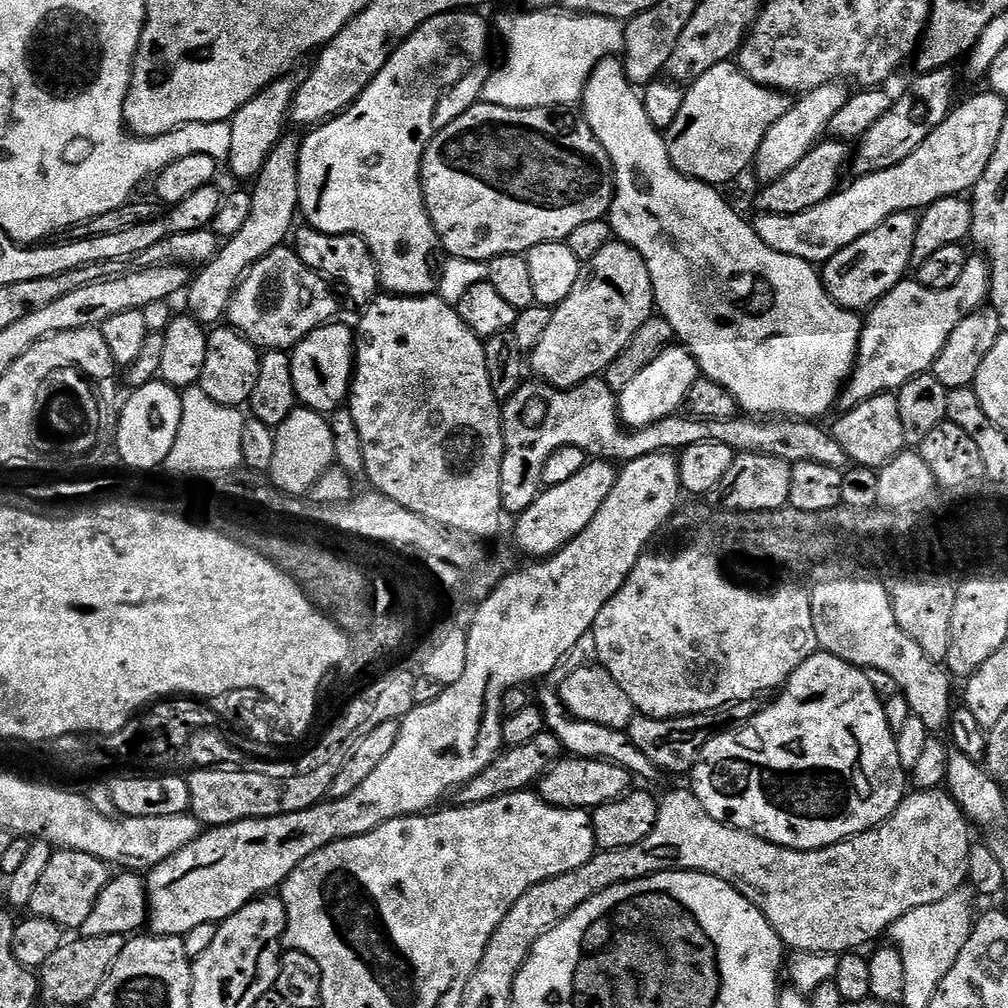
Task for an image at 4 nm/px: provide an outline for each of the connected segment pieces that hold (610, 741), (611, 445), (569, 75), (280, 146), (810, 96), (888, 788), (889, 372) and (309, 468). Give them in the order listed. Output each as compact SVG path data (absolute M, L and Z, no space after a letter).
M555 687L544 688L540 692L538 707L544 715L544 727L558 738L561 749L568 756L578 756L583 760L605 760L611 764L622 766L627 772L631 772L633 777L644 780L652 780L658 776L658 770L638 746L634 746L632 739L628 737L625 730L610 730L610 726L594 726L594 722L582 722L574 718L566 710L562 702L559 691Z
M602 378L587 380L573 388L556 388L552 384L524 382L515 394L503 401L502 423L504 425L504 457L500 467L500 489L502 490L502 506L504 512L519 514L525 512L533 504L542 491L544 479L542 470L546 470L546 462L552 454L563 448L581 448L589 457L609 462L627 462L649 456L655 452L669 454L679 453L690 446L698 446L698 442L718 442L722 446L730 446L737 454L753 452L766 454L774 458L782 458L788 464L798 462L822 462L824 466L834 466L841 470L849 467L850 461L846 450L838 446L831 431L827 427L819 428L819 423L799 418L765 418L751 414L741 414L729 420L698 420L695 416L677 414L662 418L652 426L633 428L631 431L620 422L620 406L617 393Z
M523 10L508 12L494 20L504 43L504 61L493 67L484 87L483 103L507 108L555 108L576 106L583 101L584 87L599 60L612 58L621 51L624 43L624 24L609 16L573 14L563 10Z
M291 134L280 137L274 146L270 158L266 158L266 166L256 175L251 185L250 193L253 206L250 216L242 225L242 230L232 237L225 239L220 245L220 253L210 263L203 265L200 272L191 277L186 289L188 296L187 315L193 316L199 324L216 326L227 317L230 298L234 290L240 285L240 279L246 275L254 265L275 248L281 247L284 240L293 235L294 225L298 220L300 199L298 198L298 170L300 169L301 141L295 140Z
M833 82L803 93L797 99L800 101L797 104L795 101L789 106L786 114L782 114L782 118L778 118L778 122L774 122L770 130L766 130L766 138L762 138L762 146L758 146L758 154L754 161L754 173L756 172L760 182L769 184L782 178L786 170L792 170L794 166L798 166L798 162L806 158L808 151L815 144L820 143L832 125L834 114L838 114L838 110L846 106L850 92L849 89L844 88L847 87L843 83Z
M817 650L794 670L788 683L779 689L775 696L776 701L773 704L772 701L765 703L760 712L754 714L754 718L750 718L745 724L737 724L735 728L727 728L726 731L719 732L710 742L706 742L706 746L702 746L690 773L690 779L692 779L690 791L696 795L698 802L706 810L706 814L710 814L710 818L728 824L732 828L746 830L766 842L774 842L778 846L786 846L790 850L803 852L834 846L838 842L849 840L851 836L857 836L871 828L878 828L883 820L890 818L890 814L894 814L894 810L904 801L906 795L906 769L902 766L902 762L898 762L896 733L890 730L886 722L884 701L880 699L874 686L870 686L867 671L834 654Z
M980 254L969 255L966 270L962 270L962 278L958 278L958 282L954 282L954 286L946 290L930 290L912 278L894 285L863 317L864 329L860 335L856 364L852 368L848 383L844 385L844 391L840 393L839 407L847 410L875 396L895 393L896 389L910 382L910 378L929 371L938 354L942 354L942 346L946 346L946 338L950 338L954 326L958 326L958 322L962 322L966 314L981 307L989 299L991 287L992 272L988 268L987 259Z
M298 406L289 414L286 422L282 422L275 429L275 433L274 462L270 479L290 496L303 497L311 493L314 482L322 478L324 471L332 467L336 458L331 423L313 408Z

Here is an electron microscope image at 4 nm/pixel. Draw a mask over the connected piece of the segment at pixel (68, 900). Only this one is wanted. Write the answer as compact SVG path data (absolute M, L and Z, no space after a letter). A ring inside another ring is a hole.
M69 848L53 851L42 878L34 886L34 894L30 897L27 911L33 916L46 918L65 930L83 929L86 918L90 916L90 910L96 905L98 894L102 894L109 879L109 865L94 858L94 854L82 854Z

